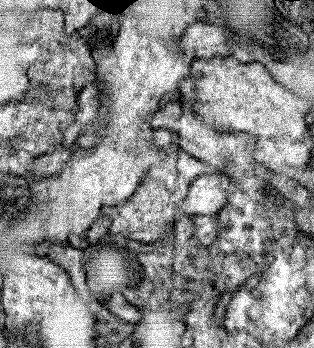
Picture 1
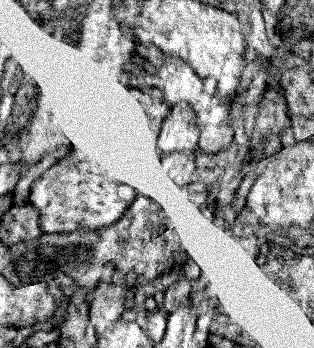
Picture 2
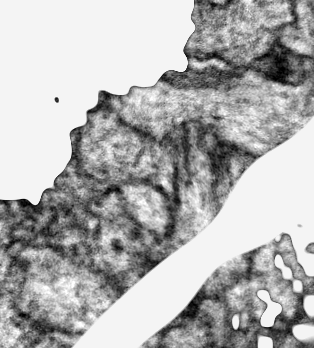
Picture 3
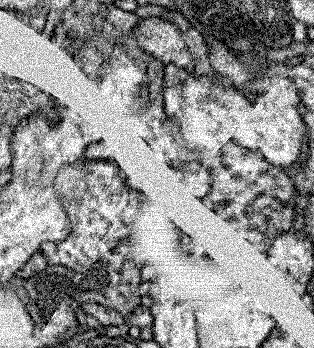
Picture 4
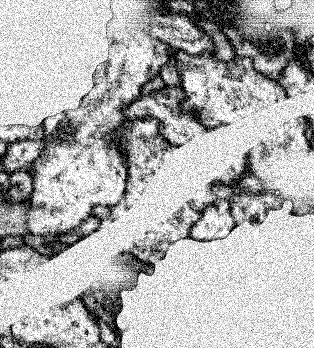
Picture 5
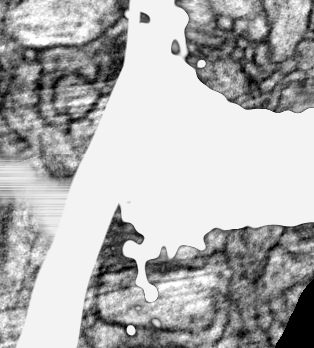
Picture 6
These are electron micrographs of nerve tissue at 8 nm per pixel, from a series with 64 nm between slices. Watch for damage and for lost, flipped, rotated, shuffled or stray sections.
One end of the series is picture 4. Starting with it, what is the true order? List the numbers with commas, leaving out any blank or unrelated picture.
4, 5, 1, 3, 6, 2

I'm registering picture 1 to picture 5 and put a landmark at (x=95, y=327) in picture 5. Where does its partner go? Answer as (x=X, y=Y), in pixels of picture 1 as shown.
(x=82, y=297)

